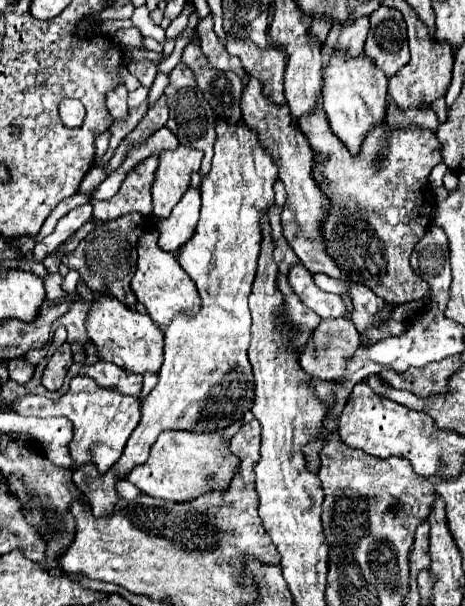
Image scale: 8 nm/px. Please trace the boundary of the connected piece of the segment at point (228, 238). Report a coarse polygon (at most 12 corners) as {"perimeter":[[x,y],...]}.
{"perimeter":[[216,119],[202,211],[178,263],[202,309],[164,331],[126,449],[76,471],[94,517],[160,433],[252,409],[248,295],[274,157]]}

